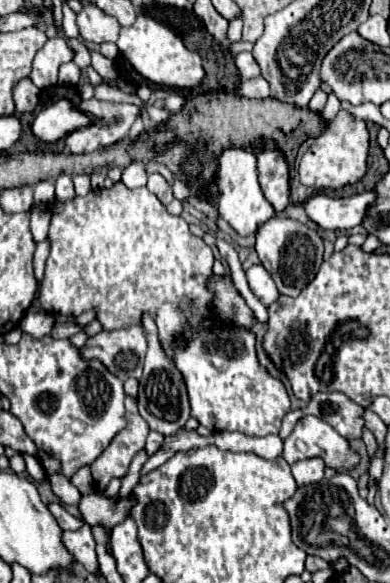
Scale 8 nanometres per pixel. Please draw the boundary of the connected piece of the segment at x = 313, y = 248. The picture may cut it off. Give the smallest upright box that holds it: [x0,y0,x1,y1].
[255,217,323,295]

